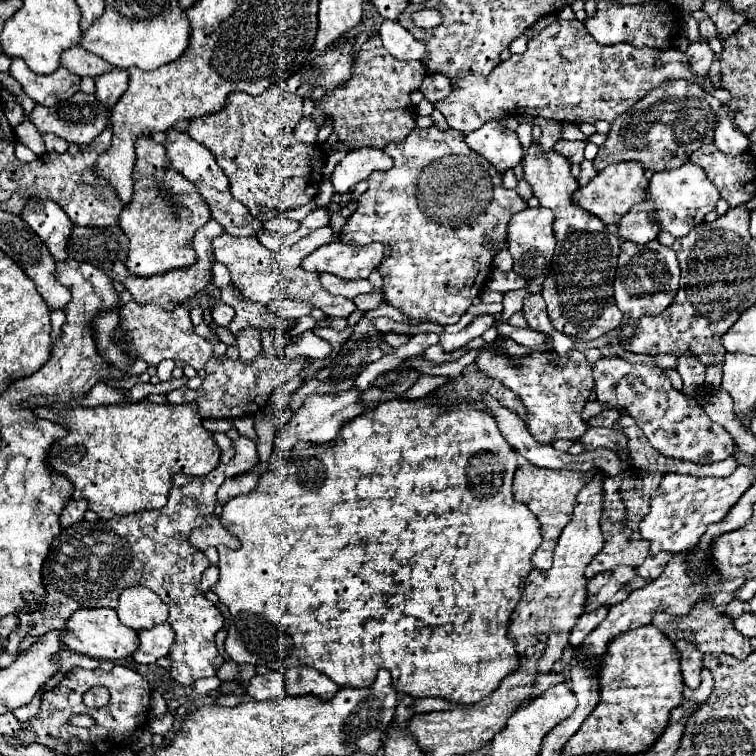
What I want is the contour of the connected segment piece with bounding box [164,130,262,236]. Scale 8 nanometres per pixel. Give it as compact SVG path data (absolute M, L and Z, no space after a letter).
M174 130L166 132L166 144L164 146L166 146L166 152L168 152L168 158L170 158L172 166L184 178L188 178L190 182L194 182L194 186L200 190L202 198L208 202L212 218L220 226L224 226L226 234L230 234L230 236L256 236L262 230L262 224L256 218L248 216L248 212L242 208L242 204L232 198L230 186L228 186L228 178L220 170L220 166L216 164L212 152L206 146L196 144L192 138L188 138L186 132L174 132Z

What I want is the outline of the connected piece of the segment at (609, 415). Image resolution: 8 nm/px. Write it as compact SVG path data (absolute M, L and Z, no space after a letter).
M602 410L598 416L588 418L588 426L604 426L604 428L612 428L620 418L618 410Z

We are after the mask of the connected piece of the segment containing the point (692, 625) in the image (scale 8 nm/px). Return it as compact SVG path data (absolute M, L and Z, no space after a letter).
M698 600L694 604L694 608L686 614L686 616L672 616L672 614L656 614L656 618L652 620L652 626L656 626L664 636L668 636L672 642L676 640L688 640L688 642L694 642L694 646L704 652L704 654L730 654L738 660L744 660L752 648L750 648L750 642L748 638L744 638L736 628L734 628L734 620L726 614L720 614L712 600Z

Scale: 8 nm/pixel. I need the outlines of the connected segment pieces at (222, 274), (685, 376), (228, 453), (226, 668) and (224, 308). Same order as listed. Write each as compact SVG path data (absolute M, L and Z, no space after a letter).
M216 262L214 264L214 270L212 270L212 284L214 286L218 286L218 288L222 288L222 286L228 286L230 284L230 274L228 274L228 268L224 266L224 264L220 264L220 262Z
M682 354L678 358L678 374L684 380L684 394L696 396L696 392L704 386L704 364L696 358L688 358L688 354Z
M214 434L220 450L222 450L222 462L230 462L234 456L234 442L226 434Z
M224 662L224 664L220 666L220 670L216 672L216 676L218 676L220 680L234 680L234 678L238 676L238 664L236 664L236 662Z
M216 302L212 306L212 318L214 318L214 322L218 326L228 326L232 322L232 318L234 318L234 308L224 304L224 302Z

